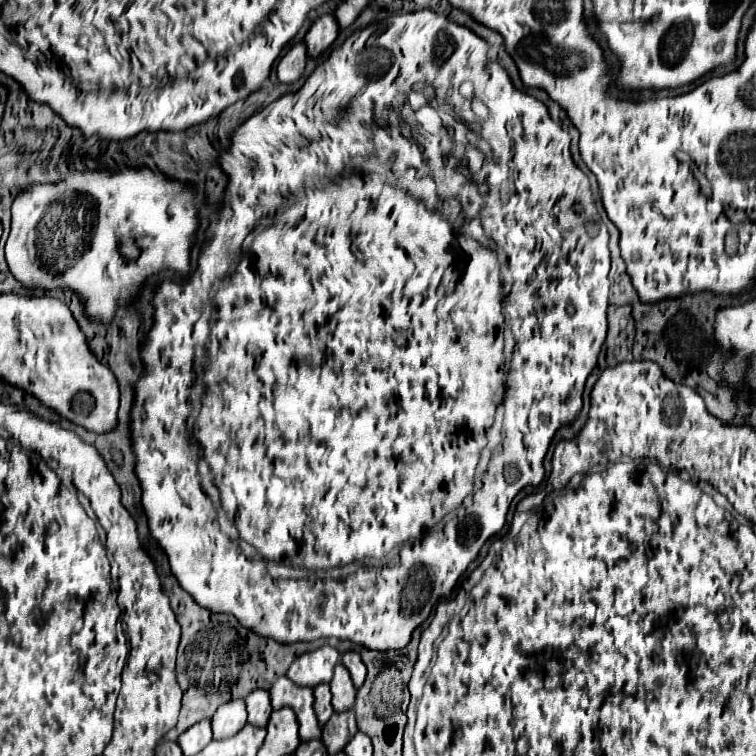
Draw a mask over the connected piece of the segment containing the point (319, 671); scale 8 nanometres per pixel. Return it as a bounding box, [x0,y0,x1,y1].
[287,646,339,688]

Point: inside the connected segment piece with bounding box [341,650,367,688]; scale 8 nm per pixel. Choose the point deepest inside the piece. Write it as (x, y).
(351, 659)

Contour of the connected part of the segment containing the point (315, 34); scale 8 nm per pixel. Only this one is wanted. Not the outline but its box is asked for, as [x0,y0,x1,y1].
[305,14,339,58]

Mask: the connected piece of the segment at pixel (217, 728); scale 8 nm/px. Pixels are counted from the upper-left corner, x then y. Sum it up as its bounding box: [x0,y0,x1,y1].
[211,700,247,740]

